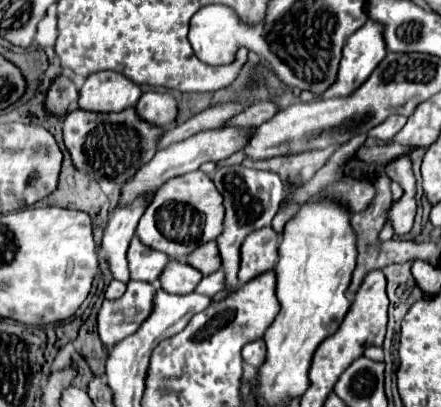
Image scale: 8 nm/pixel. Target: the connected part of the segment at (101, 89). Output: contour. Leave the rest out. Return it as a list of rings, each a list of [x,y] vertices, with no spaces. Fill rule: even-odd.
[[[96,72],[80,88],[78,106],[92,112],[122,112],[136,106],[142,90],[118,72]]]

